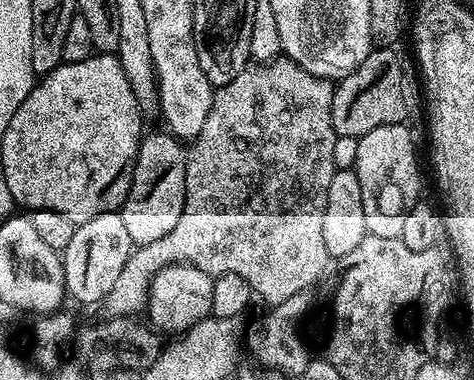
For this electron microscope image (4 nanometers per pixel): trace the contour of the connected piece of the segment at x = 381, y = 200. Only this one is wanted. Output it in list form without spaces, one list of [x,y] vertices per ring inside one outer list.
[[[401,123],[381,125],[359,139],[353,170],[357,181],[361,181],[361,205],[365,205],[368,235],[398,239],[405,213],[420,202],[419,163],[415,160],[415,143],[409,128]]]

